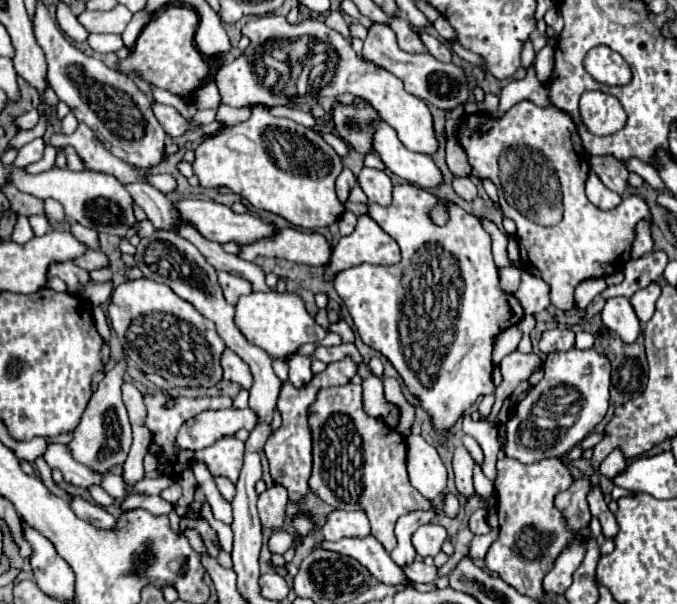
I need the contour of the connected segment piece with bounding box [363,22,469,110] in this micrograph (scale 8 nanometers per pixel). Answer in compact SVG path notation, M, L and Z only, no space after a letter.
M379 22L371 24L371 28L367 32L367 38L363 42L363 58L371 60L377 66L395 74L405 84L405 90L409 94L413 94L421 100L427 100L441 110L451 110L457 104L465 104L469 100L469 80L467 80L467 76L463 74L461 68L457 68L455 64L439 62L429 52L409 54L409 52L401 50L399 44L397 44L397 36L391 30L391 26L381 26Z

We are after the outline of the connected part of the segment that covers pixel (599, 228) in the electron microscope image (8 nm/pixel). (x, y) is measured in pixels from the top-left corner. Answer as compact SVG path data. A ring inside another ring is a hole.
M523 100L509 108L501 118L493 118L489 114L465 114L463 122L457 130L457 138L461 148L467 154L471 176L479 180L491 180L499 190L499 204L505 218L511 218L517 224L517 242L521 252L521 266L525 272L543 278L551 286L551 302L561 310L573 308L573 290L579 282L589 278L601 278L613 272L619 272L621 266L629 260L631 242L635 238L635 226L641 218L649 218L647 204L637 196L625 196L625 200L609 212L593 206L585 196L585 178L589 172L589 154L585 154L581 146L579 126L573 116L557 106L537 106L531 100ZM549 192L561 192L563 218L561 222L547 224L537 222L535 208L543 208L543 198L551 196Z

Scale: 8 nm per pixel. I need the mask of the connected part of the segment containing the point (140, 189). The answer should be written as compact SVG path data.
M133 182L133 184L125 184L125 188L129 190L135 204L145 210L147 218L153 222L157 230L169 230L179 222L177 212L173 212L171 208L171 200L163 192L155 190L151 184Z

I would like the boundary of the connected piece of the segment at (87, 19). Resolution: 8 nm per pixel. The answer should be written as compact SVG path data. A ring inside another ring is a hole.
M119 4L117 8L109 10L109 12L81 12L79 16L79 24L83 24L87 28L87 32L109 32L109 34L121 34L125 30L125 26L131 22L133 12L129 8L125 8L123 4Z

